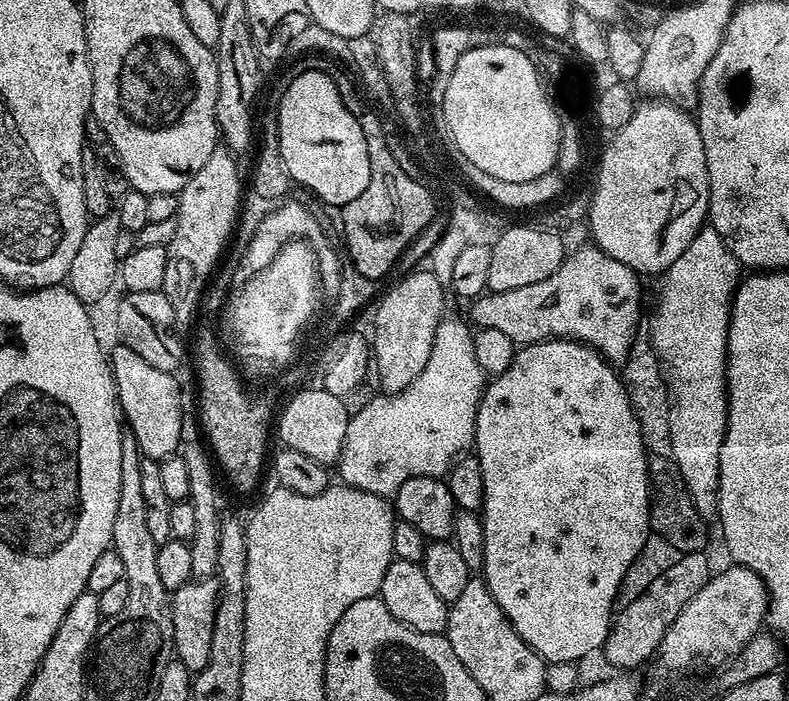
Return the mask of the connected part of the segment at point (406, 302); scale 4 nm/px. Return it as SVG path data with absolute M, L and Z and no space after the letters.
M424 270L402 277L384 297L379 297L380 305L378 300L372 316L370 352L374 357L374 376L380 379L385 393L405 392L426 367L434 346L434 334L446 312L444 288L431 270Z

